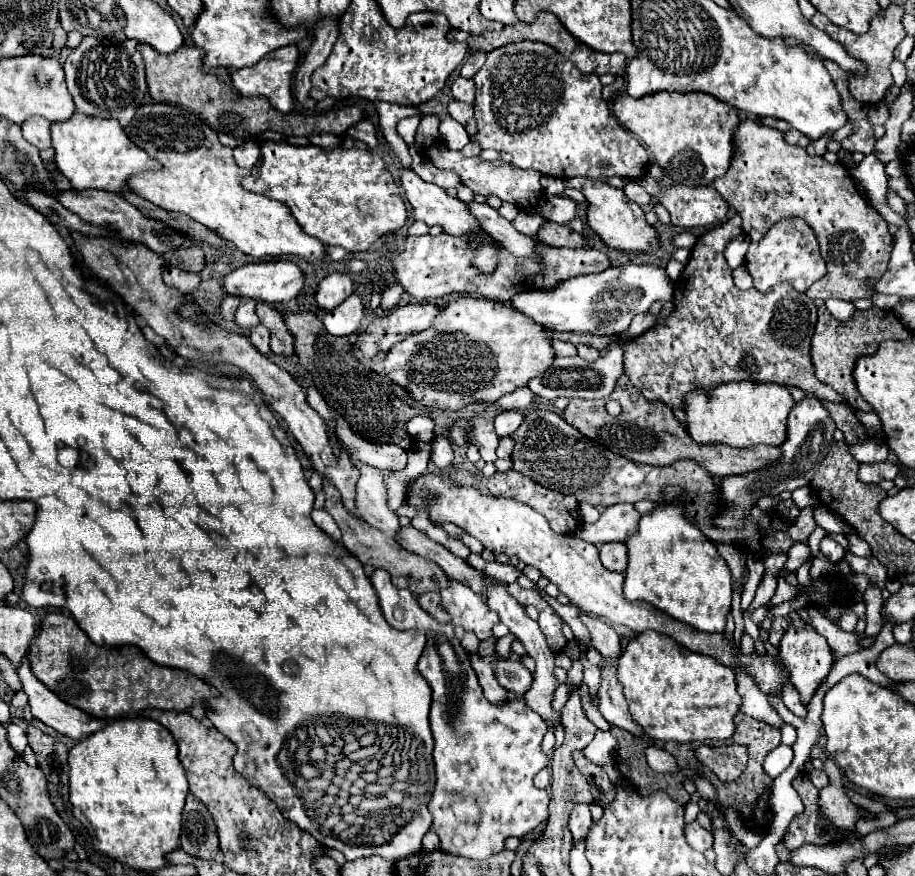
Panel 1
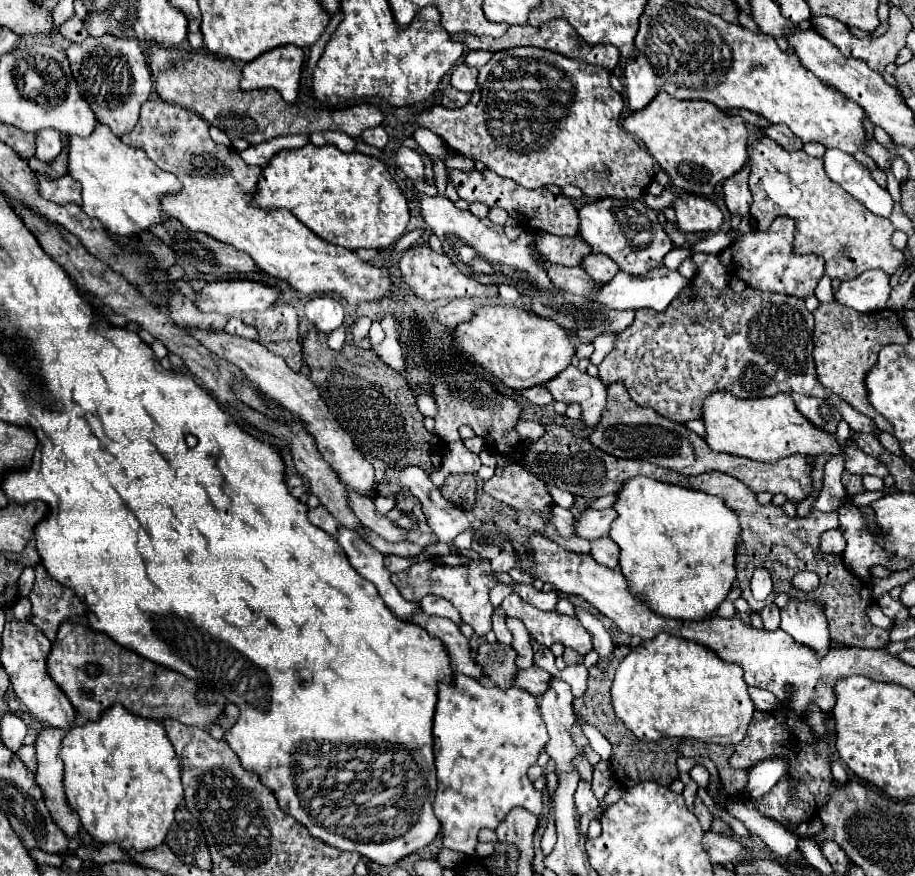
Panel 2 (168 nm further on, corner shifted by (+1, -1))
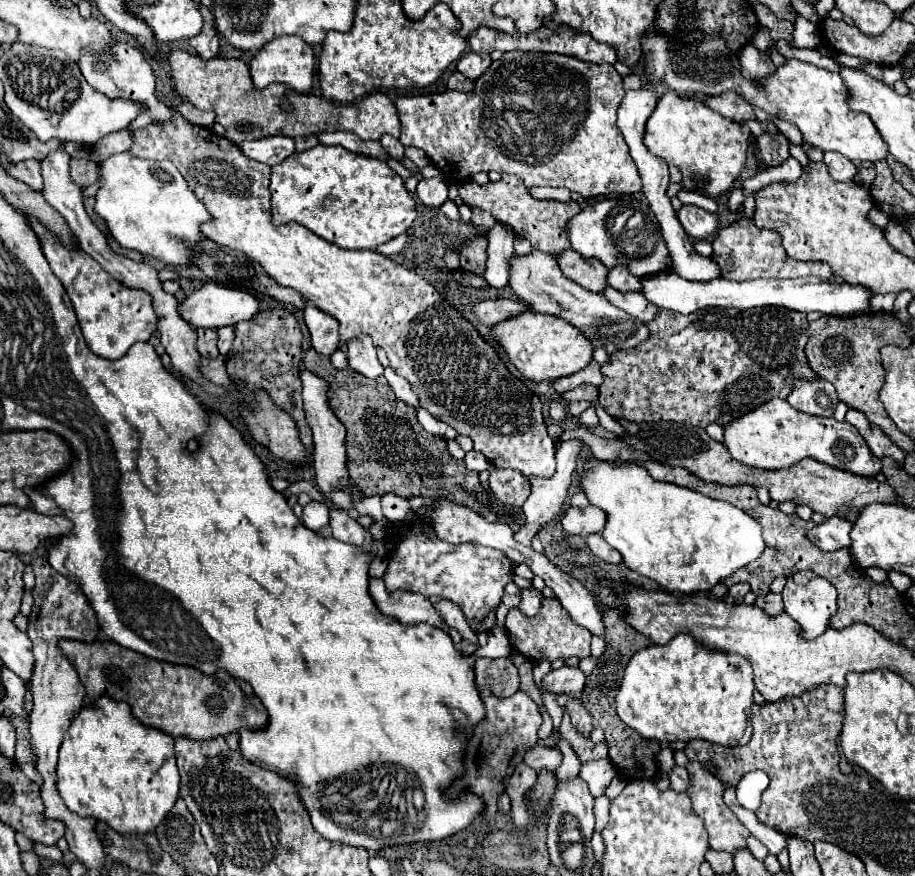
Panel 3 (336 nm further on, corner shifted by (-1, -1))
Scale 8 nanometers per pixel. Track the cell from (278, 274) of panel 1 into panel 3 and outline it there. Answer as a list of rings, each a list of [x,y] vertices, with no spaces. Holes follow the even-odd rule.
[[[213,281],[205,283],[201,289],[193,291],[181,305],[179,305],[179,313],[181,317],[193,325],[193,327],[225,327],[225,325],[235,325],[239,321],[251,319],[259,313],[259,301],[247,293],[247,291],[239,291],[239,289],[229,289],[223,285],[215,285]]]

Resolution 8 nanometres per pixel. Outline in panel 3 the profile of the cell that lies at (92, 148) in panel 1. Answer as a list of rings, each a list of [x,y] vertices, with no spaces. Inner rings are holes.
[[[129,151],[115,153],[99,163],[101,187],[95,195],[95,213],[105,219],[115,241],[125,249],[153,255],[171,267],[191,265],[189,247],[201,239],[199,225],[211,215],[191,193],[187,181],[171,161],[133,157]]]

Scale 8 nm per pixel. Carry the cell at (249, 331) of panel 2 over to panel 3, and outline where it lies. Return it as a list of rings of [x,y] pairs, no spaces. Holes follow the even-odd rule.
[[[221,327],[217,333],[219,333],[219,343],[217,343],[219,351],[229,353],[229,349],[231,349],[231,345],[235,341],[235,329],[233,327]]]

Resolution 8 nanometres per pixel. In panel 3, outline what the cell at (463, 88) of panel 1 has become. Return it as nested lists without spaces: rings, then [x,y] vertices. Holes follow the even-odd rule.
[[[465,53],[461,59],[459,59],[459,63],[457,63],[457,71],[459,73],[463,73],[467,79],[471,79],[471,81],[475,81],[475,79],[479,79],[483,73],[485,73],[485,69],[491,65],[491,57],[487,55],[487,53]]]

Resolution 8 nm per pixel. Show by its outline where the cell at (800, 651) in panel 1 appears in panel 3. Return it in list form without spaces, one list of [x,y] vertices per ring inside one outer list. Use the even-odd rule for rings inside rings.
[[[797,571],[787,577],[787,585],[783,589],[783,605],[785,605],[785,613],[799,623],[801,637],[815,639],[831,627],[831,617],[837,611],[837,591],[827,579],[811,571]]]

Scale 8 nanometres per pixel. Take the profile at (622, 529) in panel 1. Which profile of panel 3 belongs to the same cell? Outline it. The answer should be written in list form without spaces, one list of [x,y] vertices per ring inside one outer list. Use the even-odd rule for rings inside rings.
[[[569,507],[561,519],[561,525],[567,533],[571,535],[591,535],[591,533],[601,533],[607,525],[607,513],[599,507]]]

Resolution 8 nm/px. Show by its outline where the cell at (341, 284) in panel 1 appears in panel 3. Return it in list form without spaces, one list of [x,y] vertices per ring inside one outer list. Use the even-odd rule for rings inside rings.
[[[315,305],[305,307],[305,323],[311,333],[311,345],[317,353],[331,355],[339,347],[339,321]]]

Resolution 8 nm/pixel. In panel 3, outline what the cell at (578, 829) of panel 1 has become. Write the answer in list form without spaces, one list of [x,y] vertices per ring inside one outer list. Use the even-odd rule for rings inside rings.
[[[599,759],[599,761],[583,763],[579,775],[589,785],[589,793],[593,797],[599,797],[605,793],[607,785],[617,775],[617,769],[615,769],[615,765],[611,765],[609,759]]]

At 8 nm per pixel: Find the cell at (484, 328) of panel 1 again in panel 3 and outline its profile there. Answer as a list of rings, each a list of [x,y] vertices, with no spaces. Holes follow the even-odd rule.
[[[521,311],[519,315],[513,315],[493,325],[491,335],[497,345],[505,349],[507,357],[517,367],[517,371],[521,371],[527,379],[535,383],[557,381],[561,377],[573,375],[591,361],[593,345],[583,337],[583,333],[579,333],[579,329],[553,315]]]

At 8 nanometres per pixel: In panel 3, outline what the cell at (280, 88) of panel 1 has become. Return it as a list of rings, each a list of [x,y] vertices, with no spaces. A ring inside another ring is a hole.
[[[279,37],[279,41],[271,41],[259,53],[255,53],[249,67],[251,67],[251,79],[253,79],[255,89],[263,89],[269,83],[283,83],[291,91],[309,93],[313,85],[315,55],[313,55],[313,49],[305,41],[299,41],[297,37]]]

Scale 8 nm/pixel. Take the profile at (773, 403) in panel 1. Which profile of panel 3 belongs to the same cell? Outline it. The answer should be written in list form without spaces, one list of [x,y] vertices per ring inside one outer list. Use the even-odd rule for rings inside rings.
[[[771,399],[761,407],[745,413],[739,419],[729,421],[723,427],[723,445],[733,459],[757,467],[757,469],[783,469],[793,463],[813,457],[831,467],[839,467],[863,477],[875,477],[881,473],[881,461],[875,457],[859,431],[833,417],[815,417],[793,409],[785,399]]]

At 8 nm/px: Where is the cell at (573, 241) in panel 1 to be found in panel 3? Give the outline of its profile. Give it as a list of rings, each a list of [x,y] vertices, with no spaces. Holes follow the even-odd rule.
[[[575,249],[561,251],[557,255],[557,263],[565,277],[579,283],[589,291],[601,291],[605,287],[607,267],[597,259],[583,259]]]

